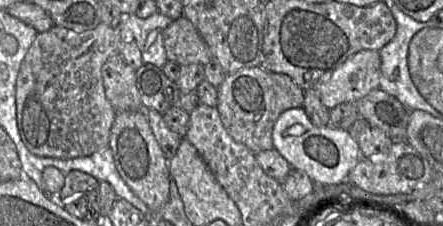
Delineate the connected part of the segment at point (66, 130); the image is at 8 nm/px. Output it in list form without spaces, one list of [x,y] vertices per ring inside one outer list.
[[[100,22],[93,30],[87,30],[81,33],[76,33],[73,30],[58,26],[53,26],[46,32],[38,32],[21,64],[16,82],[17,125],[22,142],[32,154],[41,157],[73,159],[90,156],[103,148],[109,147],[110,131],[117,112],[106,98],[101,69],[111,55],[118,53],[119,45],[122,42],[120,34],[121,25],[118,27],[110,27],[102,22]]]

